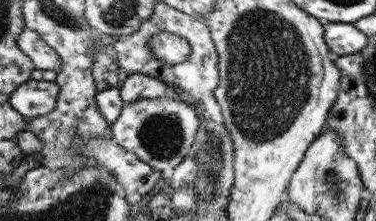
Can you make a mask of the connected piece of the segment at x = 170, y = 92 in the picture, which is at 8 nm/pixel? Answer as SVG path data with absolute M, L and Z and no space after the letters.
M140 73L127 76L124 84L120 87L120 96L124 104L144 99L150 100L156 97L170 97L181 101L173 87L167 86L157 78Z

